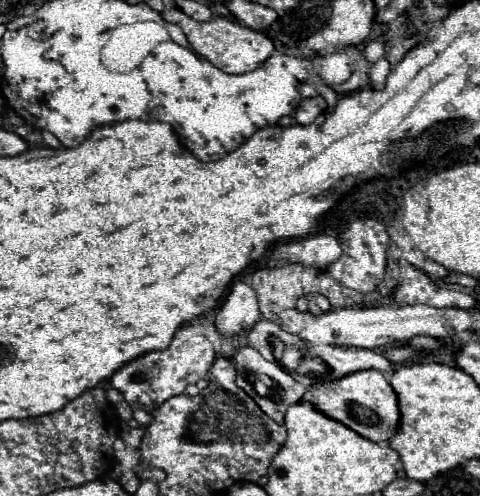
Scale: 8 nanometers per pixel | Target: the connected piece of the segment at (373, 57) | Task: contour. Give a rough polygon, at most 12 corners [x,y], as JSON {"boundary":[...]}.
{"boundary":[[367,41],[364,57],[376,62],[385,52],[385,44]]}

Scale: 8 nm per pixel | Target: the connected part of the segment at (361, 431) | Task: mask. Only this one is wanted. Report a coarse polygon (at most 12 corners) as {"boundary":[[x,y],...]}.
{"boundary":[[380,370],[306,388],[302,402],[358,436],[390,440],[396,396]]}

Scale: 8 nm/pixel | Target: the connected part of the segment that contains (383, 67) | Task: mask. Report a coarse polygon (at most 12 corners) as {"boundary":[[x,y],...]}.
{"boundary":[[380,58],[368,72],[372,90],[384,88],[390,62]]}

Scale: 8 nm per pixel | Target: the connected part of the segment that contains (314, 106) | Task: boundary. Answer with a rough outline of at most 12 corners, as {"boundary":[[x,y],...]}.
{"boundary":[[324,98],[304,100],[296,124],[314,124],[326,110]]}

